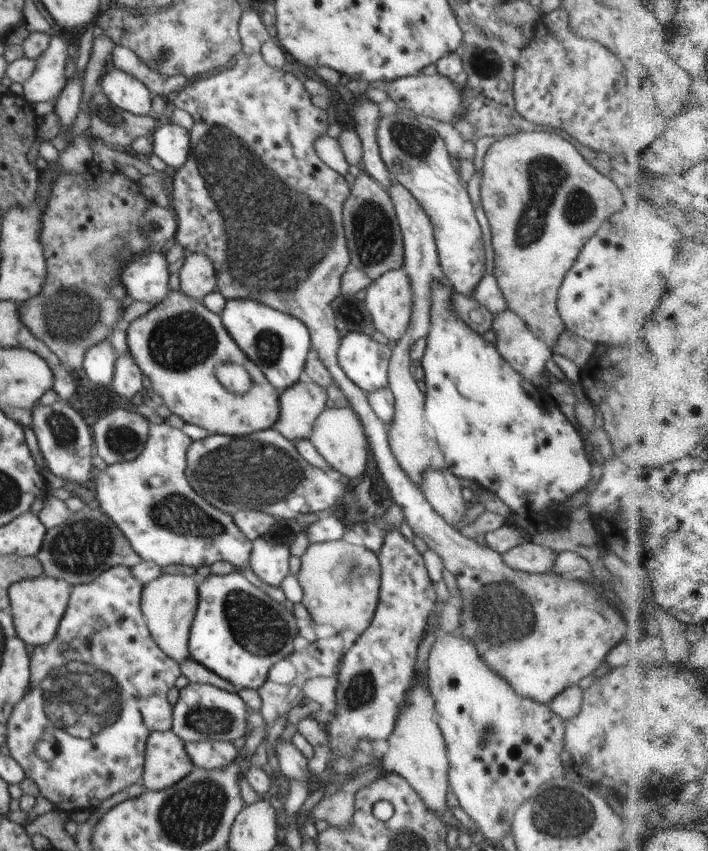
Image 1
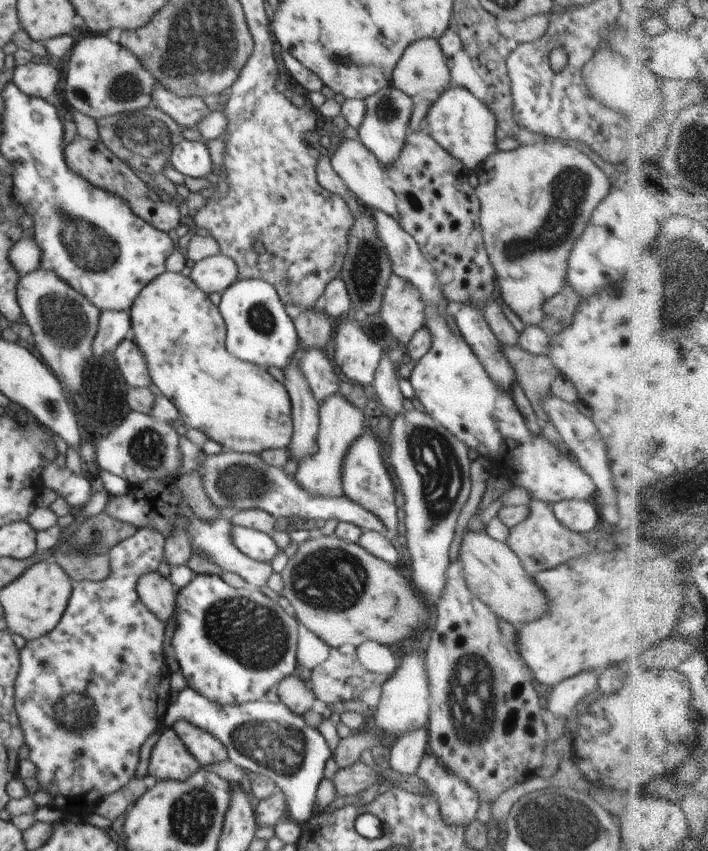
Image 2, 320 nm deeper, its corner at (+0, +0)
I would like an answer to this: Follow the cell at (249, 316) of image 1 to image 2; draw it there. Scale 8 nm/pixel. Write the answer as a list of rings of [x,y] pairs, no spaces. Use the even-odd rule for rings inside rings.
[[[237,280],[224,291],[217,309],[226,325],[225,347],[232,356],[265,369],[276,366],[280,370],[299,356],[301,350],[294,315],[280,300],[273,285],[265,280]]]

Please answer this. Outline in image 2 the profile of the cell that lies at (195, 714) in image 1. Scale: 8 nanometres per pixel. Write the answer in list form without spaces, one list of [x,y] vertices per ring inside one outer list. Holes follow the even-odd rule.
[[[190,687],[179,692],[176,702],[167,707],[163,716],[162,726],[170,728],[177,720],[187,720],[198,728],[213,734],[227,750],[227,758],[236,766],[240,766],[252,775],[264,775],[276,783],[288,799],[288,815],[294,817],[297,822],[306,822],[315,812],[317,800],[317,788],[323,779],[324,765],[326,760],[333,756],[328,744],[317,728],[310,727],[302,715],[292,712],[284,703],[274,703],[269,699],[258,699],[243,705],[219,705],[206,697],[199,695]]]

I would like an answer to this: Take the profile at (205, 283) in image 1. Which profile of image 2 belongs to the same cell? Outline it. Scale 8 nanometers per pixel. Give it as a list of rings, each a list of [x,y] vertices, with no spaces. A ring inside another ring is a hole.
[[[221,252],[190,266],[189,277],[207,295],[222,292],[237,281],[237,264]]]

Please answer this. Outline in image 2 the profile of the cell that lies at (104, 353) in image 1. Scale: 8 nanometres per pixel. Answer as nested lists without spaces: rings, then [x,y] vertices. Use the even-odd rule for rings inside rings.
[[[119,310],[101,311],[97,335],[93,342],[93,354],[101,356],[112,353],[131,330],[129,313]]]

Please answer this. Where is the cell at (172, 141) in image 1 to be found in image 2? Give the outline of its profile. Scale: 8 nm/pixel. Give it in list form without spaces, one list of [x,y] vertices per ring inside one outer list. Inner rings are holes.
[[[182,139],[169,156],[169,166],[192,178],[206,178],[212,173],[212,159],[206,144]]]

